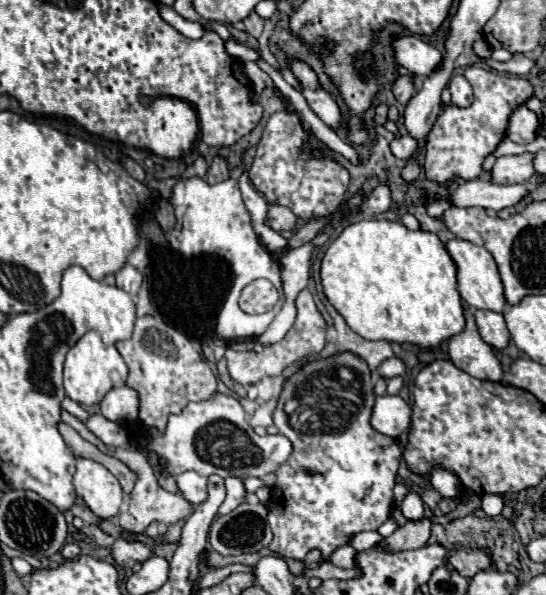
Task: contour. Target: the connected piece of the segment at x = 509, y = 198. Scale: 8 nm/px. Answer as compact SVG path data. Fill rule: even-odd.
M476 178L464 182L454 192L450 192L450 200L454 206L482 206L482 208L502 210L516 206L522 198L528 196L528 192L530 190L524 184L502 186L484 178Z

